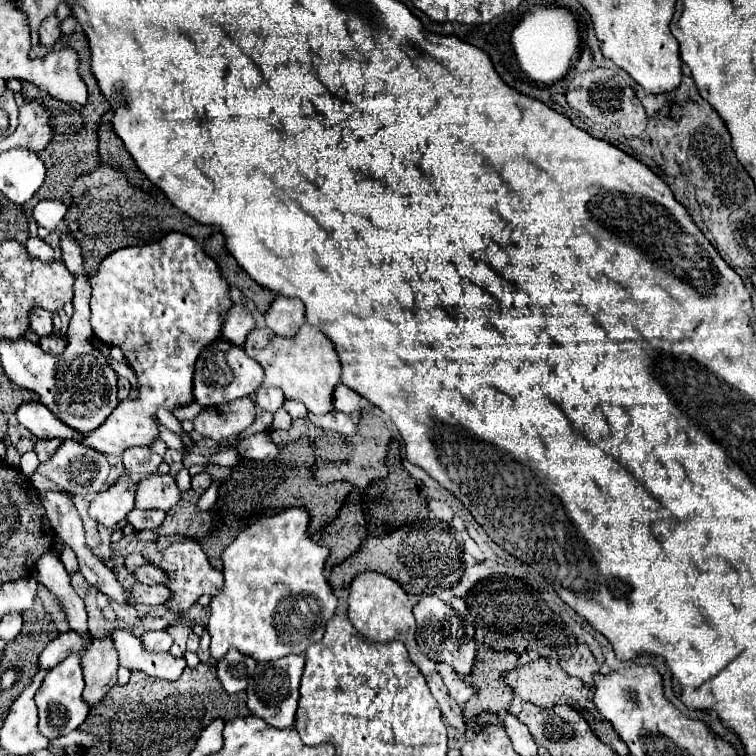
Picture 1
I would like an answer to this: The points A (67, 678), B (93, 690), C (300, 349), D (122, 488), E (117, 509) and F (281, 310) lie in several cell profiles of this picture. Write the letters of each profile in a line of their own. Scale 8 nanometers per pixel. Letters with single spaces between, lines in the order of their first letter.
A
B
C
D E
F

